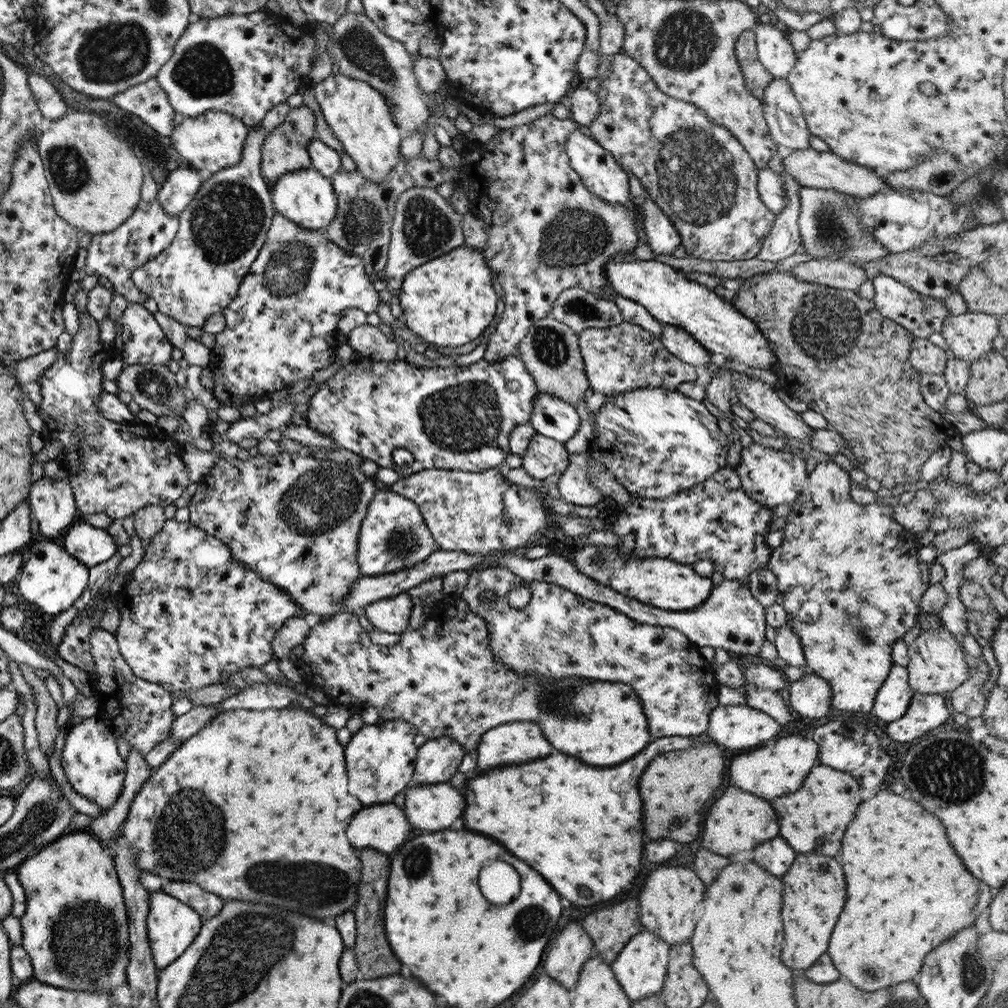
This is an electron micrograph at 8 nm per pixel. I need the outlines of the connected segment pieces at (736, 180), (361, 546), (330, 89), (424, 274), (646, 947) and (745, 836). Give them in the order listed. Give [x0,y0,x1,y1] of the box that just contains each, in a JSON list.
[[585,50,774,261],[356,487,439,577],[311,74,401,183],[398,247,497,346],[610,929,670,1002],[699,788,777,856]]

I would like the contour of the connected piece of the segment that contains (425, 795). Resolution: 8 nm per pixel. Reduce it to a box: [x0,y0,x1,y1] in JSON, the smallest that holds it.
[403,782,463,830]

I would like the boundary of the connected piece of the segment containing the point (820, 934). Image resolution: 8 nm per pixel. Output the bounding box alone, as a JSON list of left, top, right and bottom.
[781,854,845,968]

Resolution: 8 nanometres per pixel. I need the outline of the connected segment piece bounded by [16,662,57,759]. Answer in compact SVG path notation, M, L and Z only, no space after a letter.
M16 662L16 665L23 680L32 690L35 711L34 727L36 728L37 742L41 754L47 759L53 752L54 738L57 734L57 727L55 726L57 709L45 686L44 679L35 675L34 668L31 668L22 662Z

